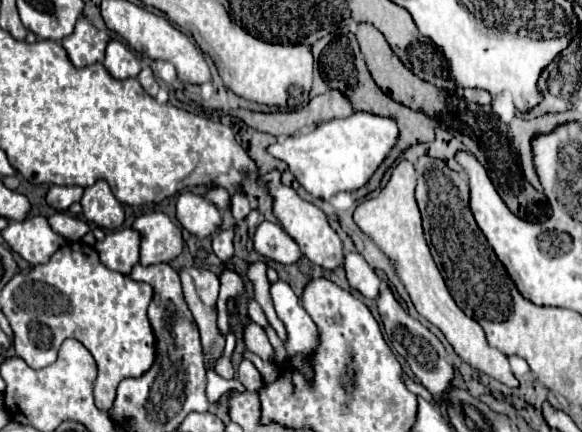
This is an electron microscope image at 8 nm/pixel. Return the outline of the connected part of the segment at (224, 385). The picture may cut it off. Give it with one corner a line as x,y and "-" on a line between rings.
214,369
208,370
206,374
206,395
210,403
217,402
230,389
236,389
238,392
244,392
246,390
237,379
226,381
216,374

